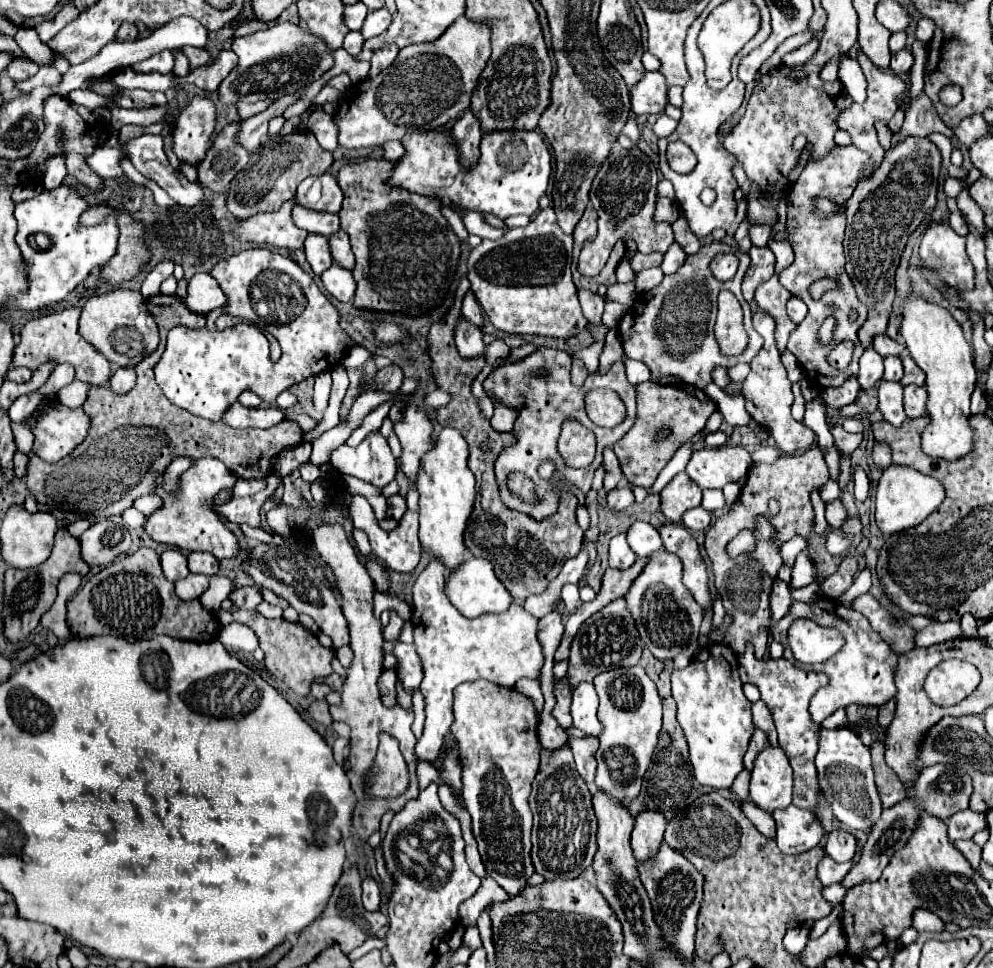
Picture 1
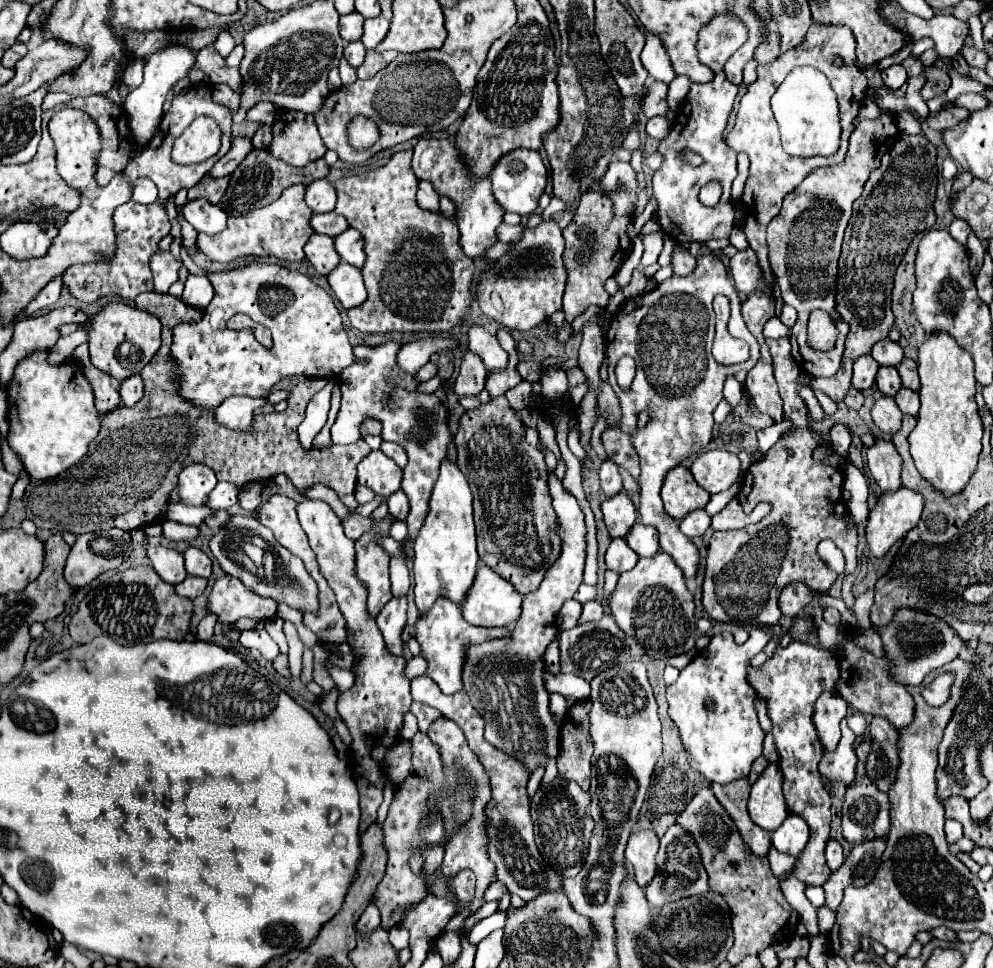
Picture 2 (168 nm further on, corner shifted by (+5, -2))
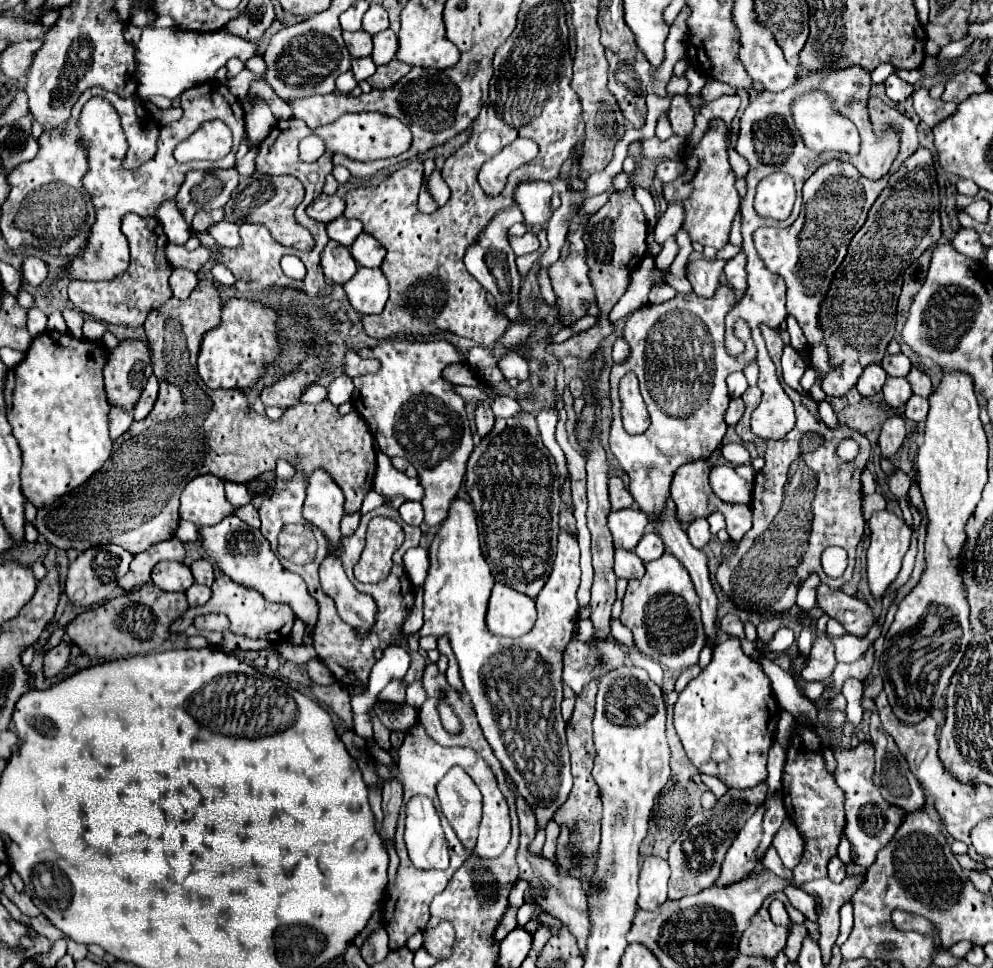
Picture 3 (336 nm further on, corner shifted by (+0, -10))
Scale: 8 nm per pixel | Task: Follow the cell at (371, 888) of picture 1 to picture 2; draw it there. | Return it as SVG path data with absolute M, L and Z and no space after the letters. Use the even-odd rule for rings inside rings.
M370 904L366 908L366 912L360 916L358 924L356 924L356 930L362 934L362 936L368 936L370 932L374 932L376 928L380 926L380 912L374 904Z

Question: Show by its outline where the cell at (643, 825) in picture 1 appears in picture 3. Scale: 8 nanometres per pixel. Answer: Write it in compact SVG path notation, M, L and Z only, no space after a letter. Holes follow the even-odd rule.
M647 856L639 870L639 908L655 910L667 900L669 864L661 856Z

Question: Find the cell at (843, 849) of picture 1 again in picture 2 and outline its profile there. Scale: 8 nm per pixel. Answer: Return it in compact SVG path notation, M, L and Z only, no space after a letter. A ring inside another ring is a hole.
M830 840L826 846L826 862L830 870L838 870L840 864L844 862L844 854L842 854L842 846L836 840Z

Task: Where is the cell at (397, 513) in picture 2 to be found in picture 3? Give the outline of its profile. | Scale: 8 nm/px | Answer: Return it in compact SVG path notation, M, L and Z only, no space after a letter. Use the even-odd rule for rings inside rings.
M403 502L401 508L399 508L399 514L401 514L401 520L403 520L405 524L421 526L421 522L423 522L421 502Z

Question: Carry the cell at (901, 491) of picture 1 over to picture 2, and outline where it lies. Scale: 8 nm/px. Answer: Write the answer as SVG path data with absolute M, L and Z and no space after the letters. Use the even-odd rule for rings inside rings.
M908 488L884 492L866 520L866 540L872 556L884 558L884 554L918 524L922 506L922 496Z

